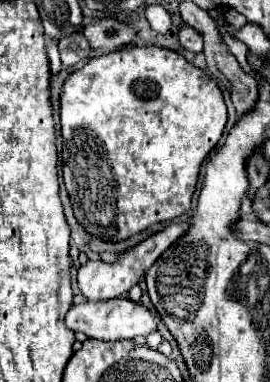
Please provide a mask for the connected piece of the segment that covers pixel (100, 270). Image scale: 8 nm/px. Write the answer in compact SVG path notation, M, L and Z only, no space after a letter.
M172 223L166 229L154 233L146 241L142 241L140 245L136 245L134 249L128 249L126 253L122 253L118 257L116 265L108 265L108 263L102 263L102 261L88 261L86 265L80 265L80 269L78 269L78 289L80 289L80 293L90 301L124 297L140 281L140 277L152 267L152 263L184 233L186 233L186 227L182 227L178 223Z

